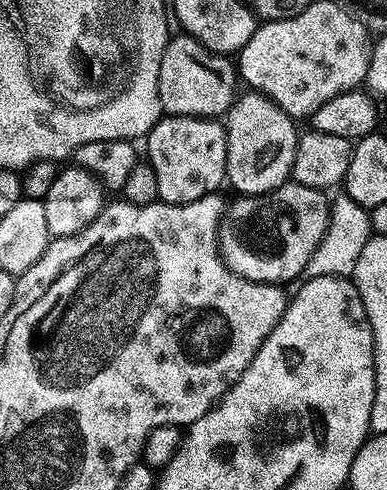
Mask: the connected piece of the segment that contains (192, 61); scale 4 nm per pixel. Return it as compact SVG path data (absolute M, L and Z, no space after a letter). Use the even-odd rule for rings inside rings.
M187 34L173 35L162 54L162 66L158 66L158 98L161 109L169 116L206 116L220 118L232 107L238 95L238 72L227 55L212 52L202 42Z

